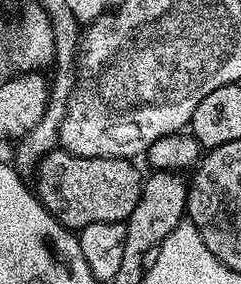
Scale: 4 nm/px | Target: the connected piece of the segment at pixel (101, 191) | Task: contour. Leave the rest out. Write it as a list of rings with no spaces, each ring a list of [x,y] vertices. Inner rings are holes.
[[[58,146],[51,149],[39,160],[37,171],[34,173],[34,191],[39,201],[55,215],[59,223],[72,230],[82,230],[93,222],[125,222],[129,214],[133,214],[133,206],[137,206],[137,198],[141,198],[144,173],[134,168],[130,159],[122,156],[74,156]]]

